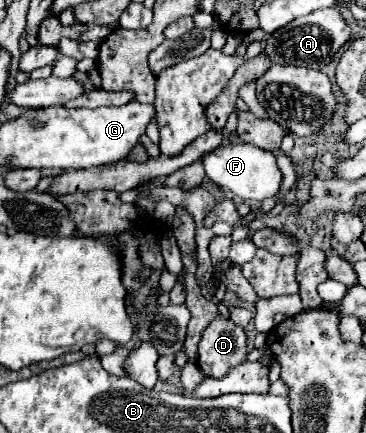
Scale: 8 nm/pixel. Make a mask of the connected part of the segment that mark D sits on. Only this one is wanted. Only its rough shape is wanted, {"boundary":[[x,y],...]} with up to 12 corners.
{"boundary":[[218,314],[202,332],[198,368],[224,376],[246,362],[242,326]]}

